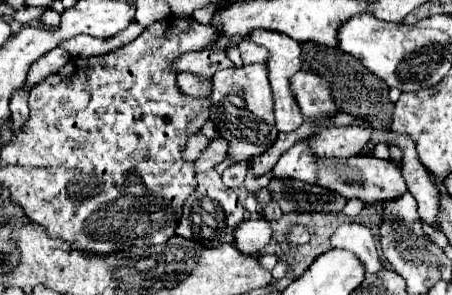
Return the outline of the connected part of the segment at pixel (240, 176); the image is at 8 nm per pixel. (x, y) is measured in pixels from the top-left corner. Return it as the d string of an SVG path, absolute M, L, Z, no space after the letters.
M240 162L240 164L234 164L234 166L228 166L222 174L222 180L226 186L230 188L240 188L244 184L244 178L248 174L248 164L246 162Z

